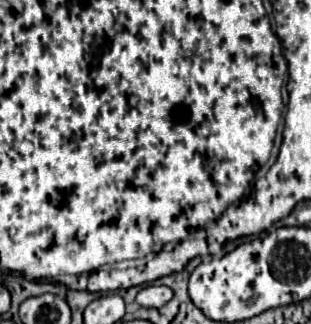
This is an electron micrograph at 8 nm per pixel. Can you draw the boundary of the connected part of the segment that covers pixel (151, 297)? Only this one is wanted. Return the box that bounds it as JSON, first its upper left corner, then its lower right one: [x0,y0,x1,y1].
[136,285,172,307]

